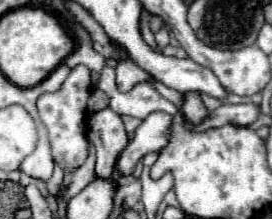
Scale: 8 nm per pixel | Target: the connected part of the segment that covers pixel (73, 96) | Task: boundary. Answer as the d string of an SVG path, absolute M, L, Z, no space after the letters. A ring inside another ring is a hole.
M77 65L75 69L71 69L61 91L41 95L41 99L37 101L39 117L49 131L53 159L67 171L77 169L87 157L87 137L83 133L83 123L85 123L85 109L87 109L87 102L92 91L91 87L91 71L85 65Z

